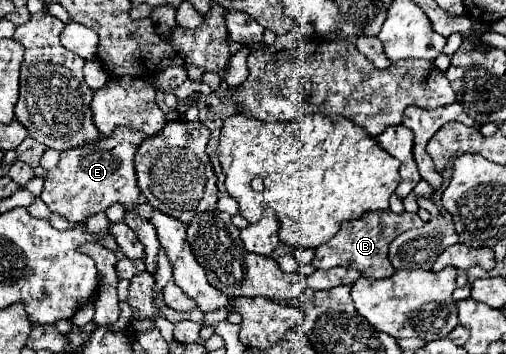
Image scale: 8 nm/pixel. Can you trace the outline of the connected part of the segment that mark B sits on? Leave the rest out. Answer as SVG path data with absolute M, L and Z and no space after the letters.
M390 210L368 212L358 220L346 222L330 242L318 246L312 264L314 268L320 268L320 270L328 270L334 266L346 266L346 268L354 268L362 272L366 278L388 278L396 272L388 260L390 242L402 232L410 230L412 226L422 226L422 224L424 220L418 214L410 214L410 212L402 212L402 214L394 214Z

